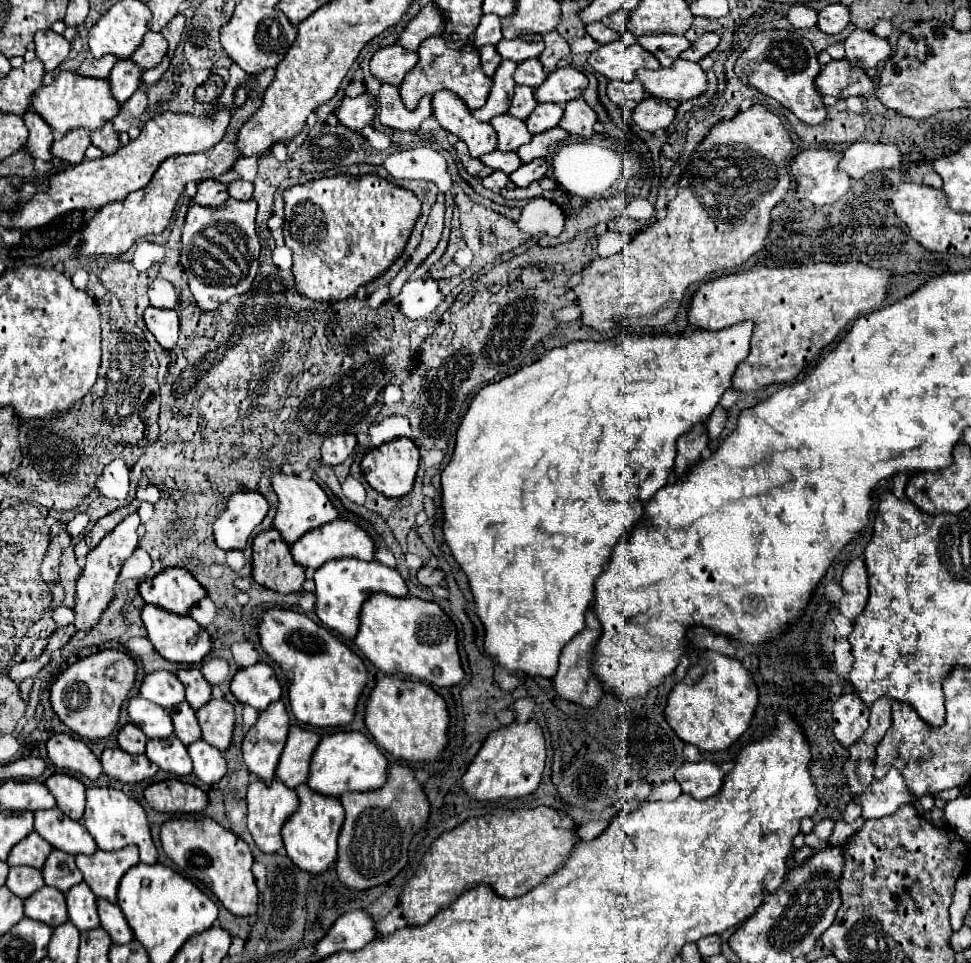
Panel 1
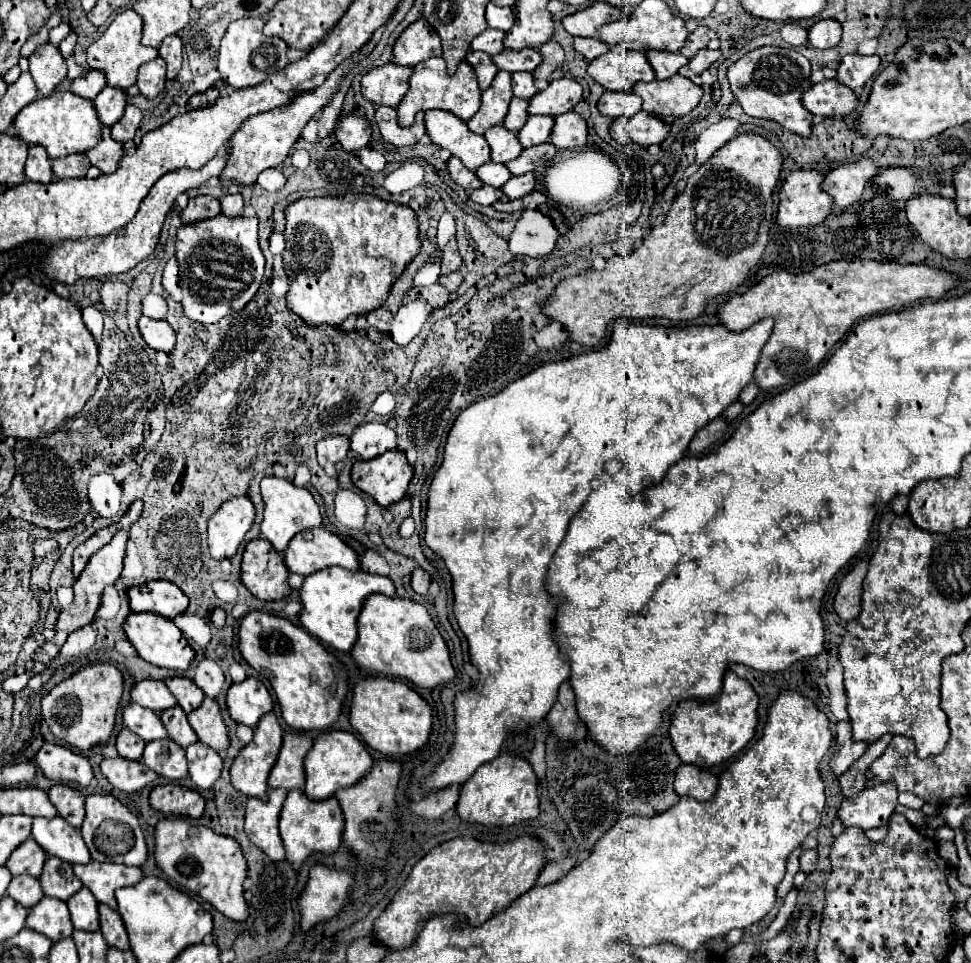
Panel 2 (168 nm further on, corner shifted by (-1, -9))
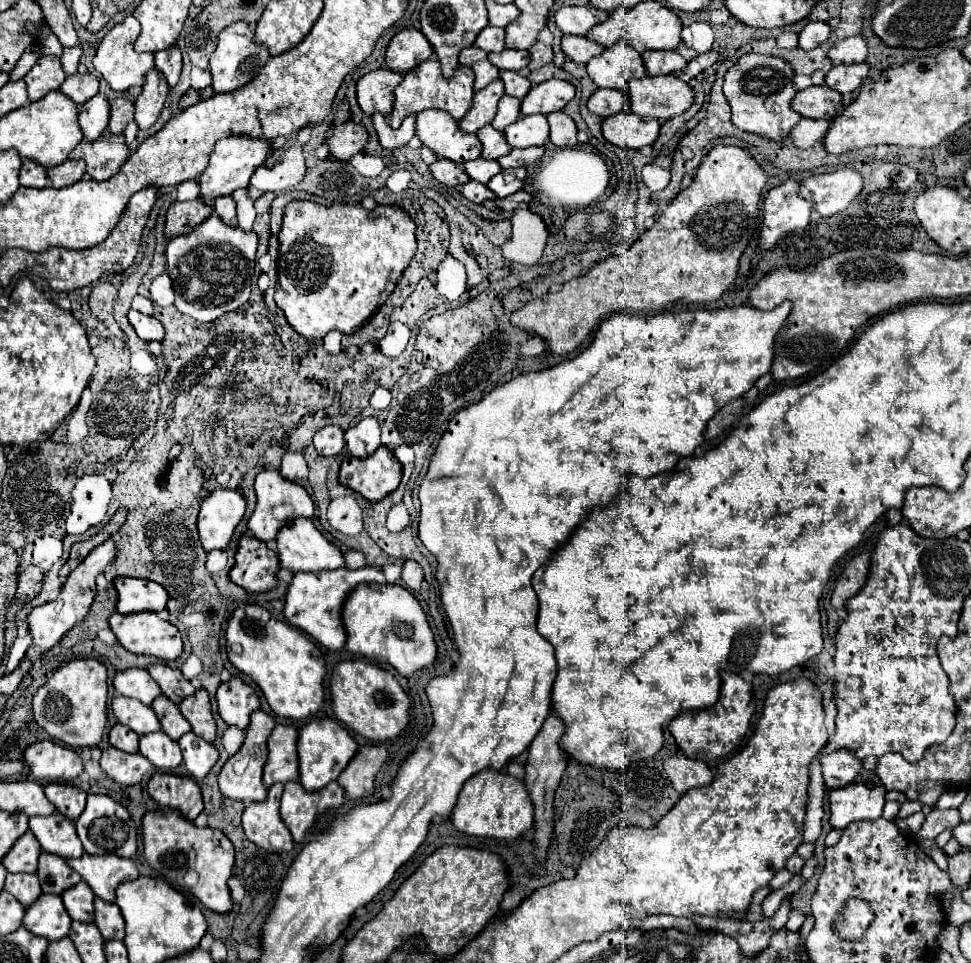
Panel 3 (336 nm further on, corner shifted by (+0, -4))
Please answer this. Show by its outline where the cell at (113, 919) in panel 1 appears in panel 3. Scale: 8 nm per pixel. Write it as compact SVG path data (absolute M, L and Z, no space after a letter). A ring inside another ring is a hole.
M95 899L95 925L99 927L103 939L123 939L125 937L125 921L115 903L107 903L103 899Z

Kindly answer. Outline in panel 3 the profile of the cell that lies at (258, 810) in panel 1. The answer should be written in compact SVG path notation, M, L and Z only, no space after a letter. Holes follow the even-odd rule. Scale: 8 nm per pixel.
M283 783L271 785L267 799L251 803L243 811L243 831L249 841L272 853L291 852L293 837L279 817L279 801Z

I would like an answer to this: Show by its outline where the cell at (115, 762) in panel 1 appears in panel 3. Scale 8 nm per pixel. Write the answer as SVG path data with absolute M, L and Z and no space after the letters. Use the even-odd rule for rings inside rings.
M107 747L101 755L101 769L121 785L135 785L153 769L153 765L141 753L123 753Z

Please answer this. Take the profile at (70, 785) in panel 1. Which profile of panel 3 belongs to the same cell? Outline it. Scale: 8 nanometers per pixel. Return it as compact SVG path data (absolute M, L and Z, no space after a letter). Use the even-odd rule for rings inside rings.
M49 783L45 787L47 799L57 807L59 813L63 813L69 819L77 819L85 809L85 797L87 793L75 785L61 785L61 783Z

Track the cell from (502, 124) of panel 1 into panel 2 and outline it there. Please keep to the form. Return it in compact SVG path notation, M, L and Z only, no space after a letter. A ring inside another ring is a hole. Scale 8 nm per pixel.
M502 124L492 126L490 130L486 130L484 136L486 136L486 140L488 140L490 148L492 148L492 162L506 164L506 162L514 160L516 156L520 156L522 150L524 150L520 146L516 134L510 132L508 128L504 128Z

